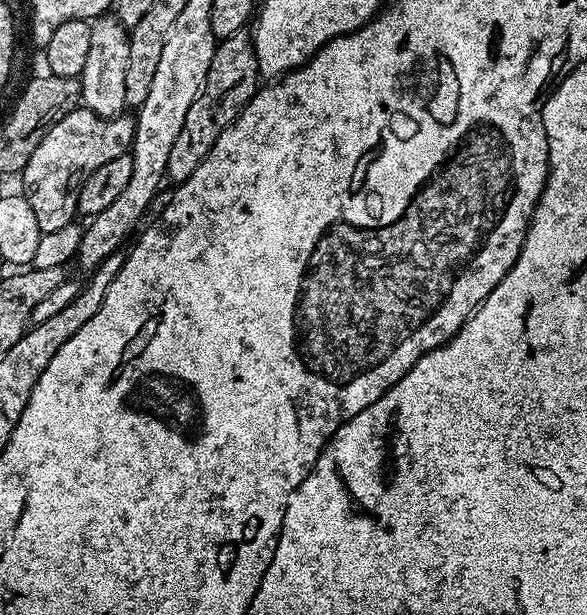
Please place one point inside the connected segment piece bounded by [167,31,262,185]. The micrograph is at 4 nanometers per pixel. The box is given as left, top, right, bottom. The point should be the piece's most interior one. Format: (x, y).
(234, 76)

